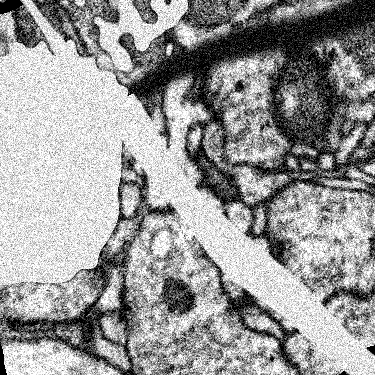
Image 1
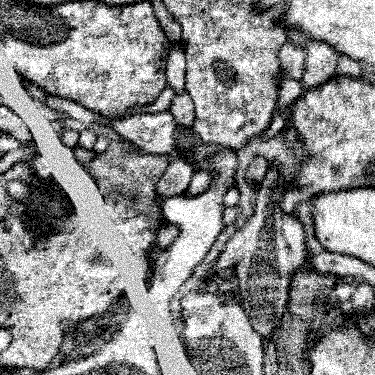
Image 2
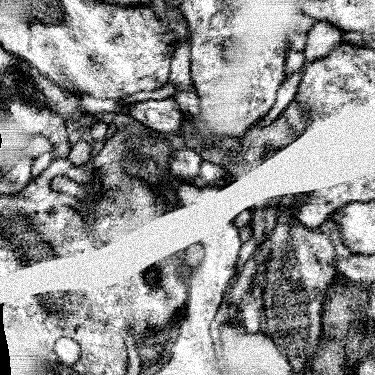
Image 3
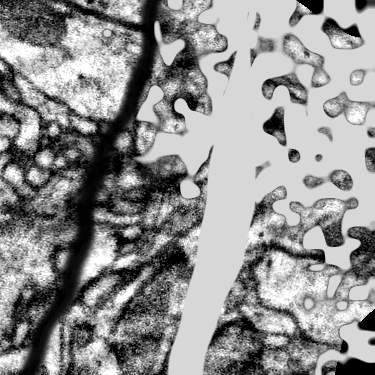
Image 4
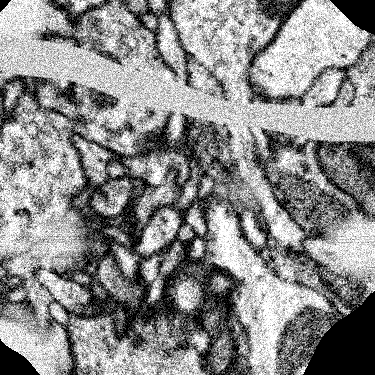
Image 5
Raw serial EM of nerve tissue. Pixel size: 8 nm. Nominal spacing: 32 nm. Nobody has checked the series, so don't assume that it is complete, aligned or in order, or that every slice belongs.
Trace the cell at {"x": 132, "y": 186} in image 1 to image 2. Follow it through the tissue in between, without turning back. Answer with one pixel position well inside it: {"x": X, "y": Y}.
{"x": 256, "y": 170}

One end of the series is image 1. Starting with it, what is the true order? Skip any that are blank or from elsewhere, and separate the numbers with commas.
1, 2, 3, 4, 5

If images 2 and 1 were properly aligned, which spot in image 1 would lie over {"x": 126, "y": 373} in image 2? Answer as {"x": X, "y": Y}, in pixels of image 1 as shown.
{"x": 200, "y": 18}

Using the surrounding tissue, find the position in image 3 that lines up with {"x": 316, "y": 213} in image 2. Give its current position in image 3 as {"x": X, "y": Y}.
{"x": 346, "y": 218}

